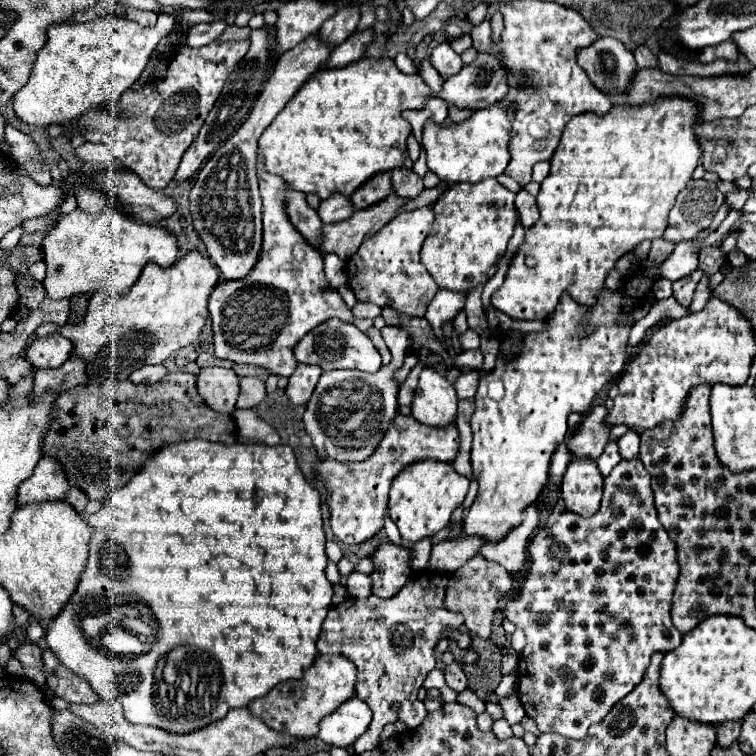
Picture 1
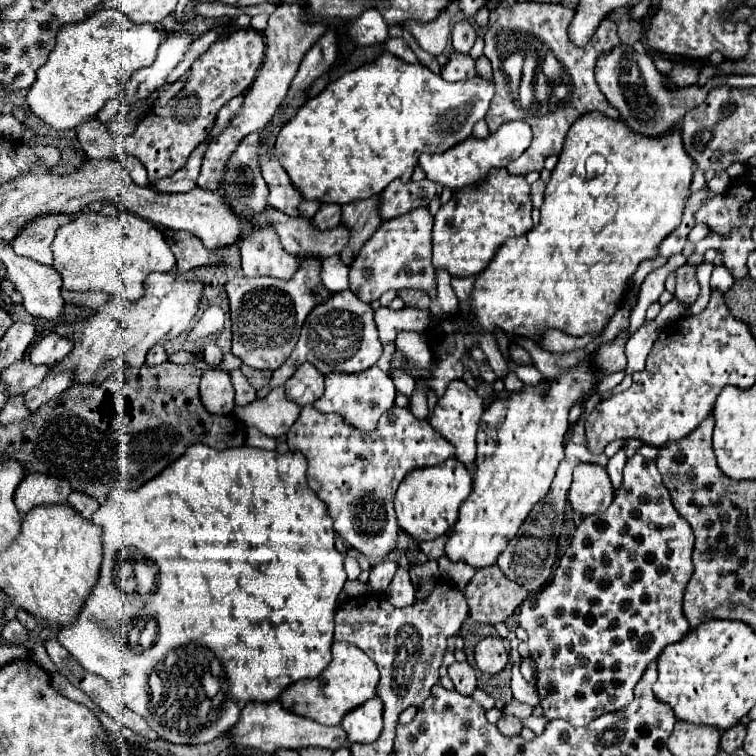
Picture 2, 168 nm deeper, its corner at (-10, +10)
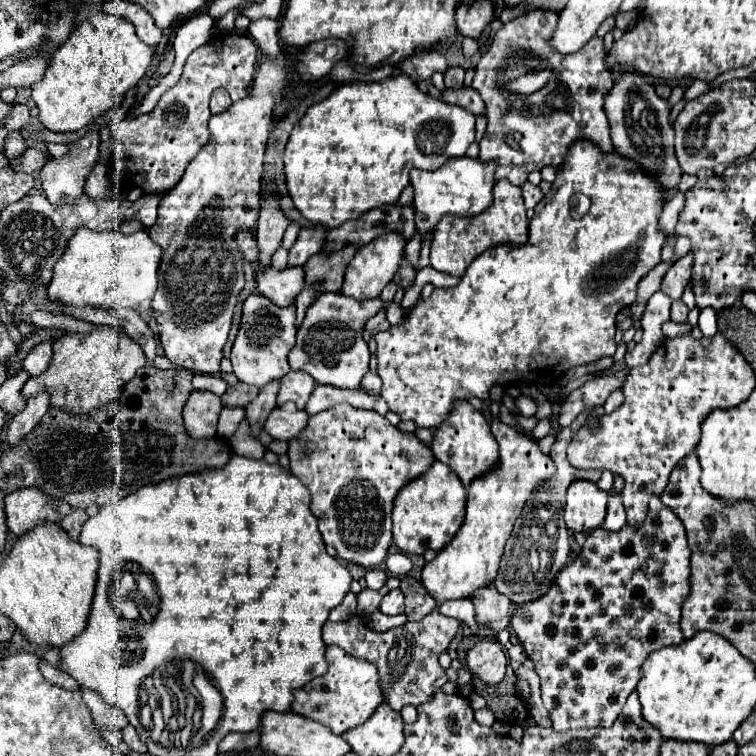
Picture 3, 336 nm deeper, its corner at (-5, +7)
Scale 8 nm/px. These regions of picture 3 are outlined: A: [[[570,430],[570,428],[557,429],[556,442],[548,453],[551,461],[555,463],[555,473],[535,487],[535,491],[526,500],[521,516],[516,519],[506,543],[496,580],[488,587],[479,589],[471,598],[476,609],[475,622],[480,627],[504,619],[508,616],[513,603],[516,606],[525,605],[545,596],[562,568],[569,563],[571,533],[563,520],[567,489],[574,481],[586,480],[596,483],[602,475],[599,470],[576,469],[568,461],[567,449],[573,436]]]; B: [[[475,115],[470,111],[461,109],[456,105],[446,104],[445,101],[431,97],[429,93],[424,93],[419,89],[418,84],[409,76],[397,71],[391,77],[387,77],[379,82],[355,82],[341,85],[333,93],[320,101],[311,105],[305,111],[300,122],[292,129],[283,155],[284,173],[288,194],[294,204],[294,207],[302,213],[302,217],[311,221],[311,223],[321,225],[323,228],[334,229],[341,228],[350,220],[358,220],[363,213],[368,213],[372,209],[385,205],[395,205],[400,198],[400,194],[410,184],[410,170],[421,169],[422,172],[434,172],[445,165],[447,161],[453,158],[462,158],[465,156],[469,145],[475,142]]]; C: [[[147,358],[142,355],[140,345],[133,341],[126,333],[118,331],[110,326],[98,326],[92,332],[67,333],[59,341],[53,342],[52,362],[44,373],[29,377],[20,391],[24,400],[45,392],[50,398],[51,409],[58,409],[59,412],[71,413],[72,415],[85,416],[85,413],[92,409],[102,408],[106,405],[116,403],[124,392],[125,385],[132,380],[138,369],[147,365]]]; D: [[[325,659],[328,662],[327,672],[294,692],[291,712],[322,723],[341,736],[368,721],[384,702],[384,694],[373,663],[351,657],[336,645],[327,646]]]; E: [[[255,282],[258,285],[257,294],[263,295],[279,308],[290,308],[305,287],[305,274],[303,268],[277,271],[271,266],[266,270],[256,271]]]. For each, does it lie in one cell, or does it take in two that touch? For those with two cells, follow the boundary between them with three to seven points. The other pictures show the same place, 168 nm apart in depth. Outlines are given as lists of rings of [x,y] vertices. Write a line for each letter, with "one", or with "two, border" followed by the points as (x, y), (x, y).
A: two, border (493, 583), (495, 589), (505, 595), (512, 603)
B: one
C: one
D: one
E: one

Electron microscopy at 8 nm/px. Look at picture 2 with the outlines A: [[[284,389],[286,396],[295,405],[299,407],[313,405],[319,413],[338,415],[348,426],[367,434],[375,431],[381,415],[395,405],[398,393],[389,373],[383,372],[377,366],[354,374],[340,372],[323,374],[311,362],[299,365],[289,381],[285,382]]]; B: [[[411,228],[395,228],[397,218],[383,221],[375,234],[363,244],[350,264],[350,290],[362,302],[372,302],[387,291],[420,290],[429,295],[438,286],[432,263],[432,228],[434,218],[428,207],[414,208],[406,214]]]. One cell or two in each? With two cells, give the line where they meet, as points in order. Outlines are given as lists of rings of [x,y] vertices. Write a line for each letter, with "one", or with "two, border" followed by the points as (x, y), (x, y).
A: two, border (326, 374), (323, 380), (323, 393), (313, 404)
B: one

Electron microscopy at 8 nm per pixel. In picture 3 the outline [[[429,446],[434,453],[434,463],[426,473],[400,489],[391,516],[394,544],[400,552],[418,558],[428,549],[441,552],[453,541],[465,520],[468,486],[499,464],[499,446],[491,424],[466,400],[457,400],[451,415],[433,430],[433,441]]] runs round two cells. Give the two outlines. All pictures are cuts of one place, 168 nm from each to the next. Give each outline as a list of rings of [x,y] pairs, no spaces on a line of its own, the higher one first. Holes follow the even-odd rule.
[[[457,400],[451,415],[433,430],[433,441],[429,446],[435,460],[450,466],[465,488],[478,477],[489,474],[499,464],[499,446],[491,431],[491,424],[466,400]]]
[[[435,460],[426,473],[404,485],[393,503],[392,539],[400,552],[409,556],[424,555],[425,551],[441,552],[457,536],[465,520],[467,488],[450,466]]]

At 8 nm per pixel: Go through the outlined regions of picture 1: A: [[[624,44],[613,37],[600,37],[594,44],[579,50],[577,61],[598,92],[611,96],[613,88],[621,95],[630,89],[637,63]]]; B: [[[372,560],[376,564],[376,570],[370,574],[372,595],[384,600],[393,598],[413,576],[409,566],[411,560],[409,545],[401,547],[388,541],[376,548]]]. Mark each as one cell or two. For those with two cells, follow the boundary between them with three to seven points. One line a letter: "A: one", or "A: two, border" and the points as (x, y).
A: one
B: one

